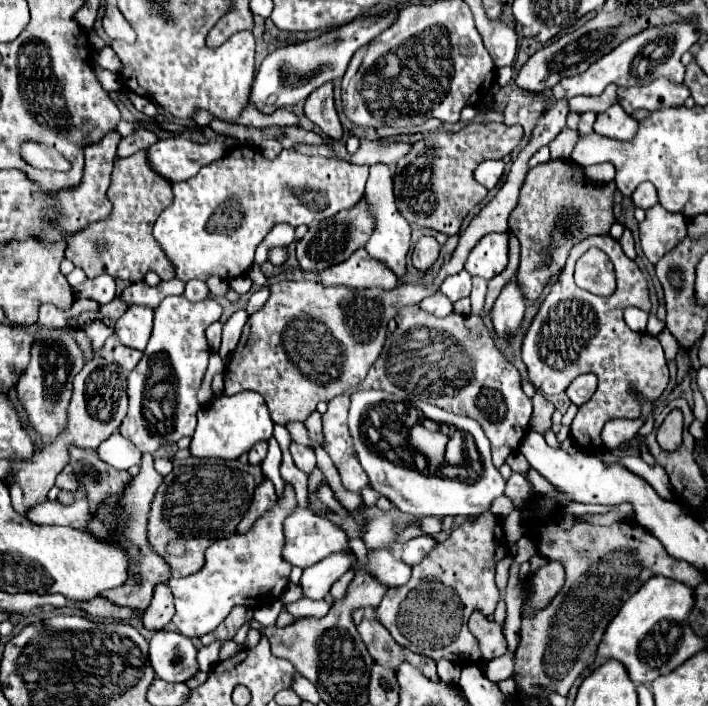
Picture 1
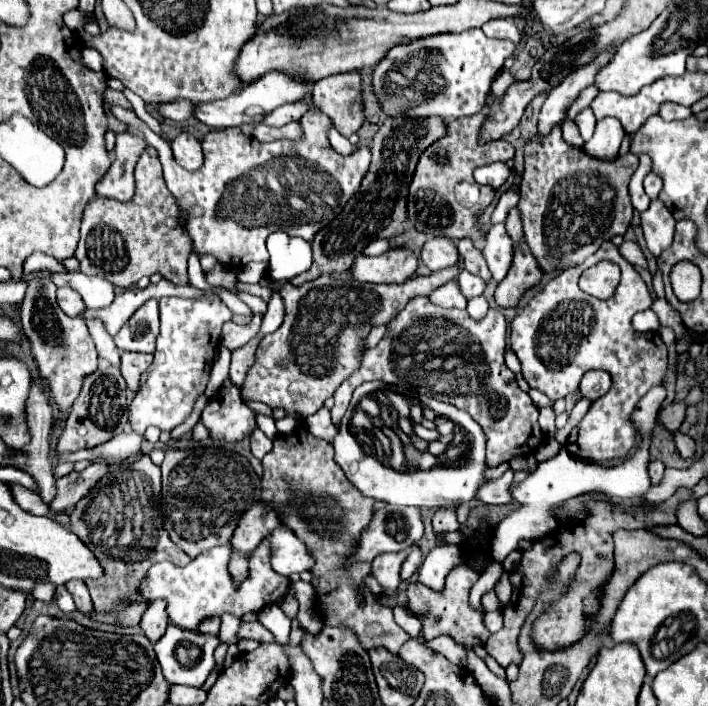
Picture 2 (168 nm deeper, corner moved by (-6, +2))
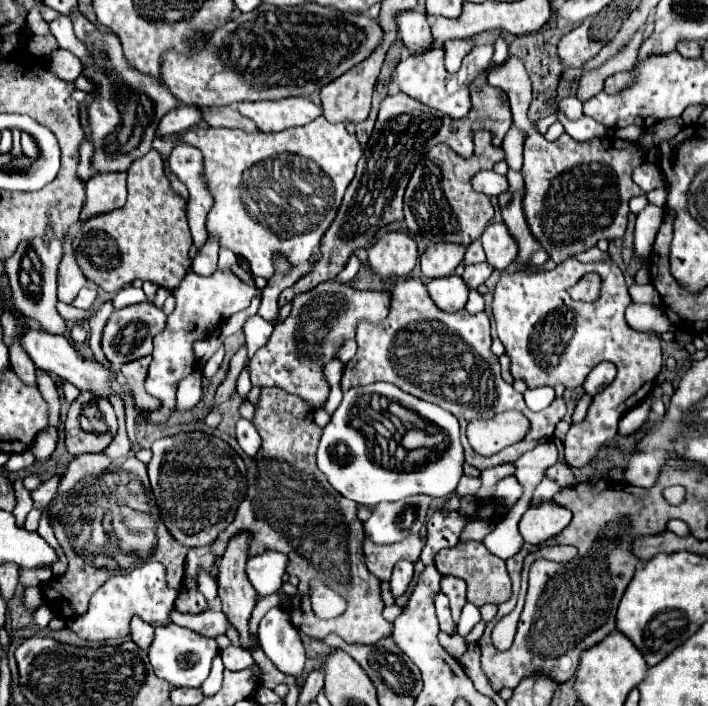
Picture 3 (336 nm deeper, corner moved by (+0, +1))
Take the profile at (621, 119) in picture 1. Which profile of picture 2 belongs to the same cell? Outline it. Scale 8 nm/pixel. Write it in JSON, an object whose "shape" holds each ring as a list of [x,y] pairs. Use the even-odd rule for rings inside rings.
{"shape":[[[604,118],[596,122],[594,136],[584,144],[584,150],[594,158],[614,158],[624,138],[624,128],[616,118]]]}

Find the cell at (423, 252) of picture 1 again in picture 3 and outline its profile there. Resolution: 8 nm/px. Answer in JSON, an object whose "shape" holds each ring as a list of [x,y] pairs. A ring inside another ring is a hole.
{"shape":[[[434,243],[420,257],[422,273],[430,279],[448,277],[462,263],[462,257],[464,257],[464,247],[462,245]]]}

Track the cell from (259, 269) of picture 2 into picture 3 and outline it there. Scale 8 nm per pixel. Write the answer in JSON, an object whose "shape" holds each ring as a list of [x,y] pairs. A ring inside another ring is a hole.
{"shape":[[[192,271],[184,277],[184,283],[174,289],[176,297],[176,309],[166,317],[166,327],[154,337],[154,353],[152,353],[152,363],[148,367],[148,375],[144,381],[146,391],[160,399],[160,407],[156,411],[150,411],[146,415],[146,421],[150,425],[164,425],[168,417],[174,411],[176,405],[176,389],[178,383],[188,377],[192,371],[196,371],[198,359],[194,355],[194,343],[200,339],[210,337],[210,325],[220,325],[224,323],[232,313],[244,311],[252,297],[256,295],[256,285],[252,279],[240,279],[238,275],[230,271],[216,271],[210,277],[194,275]]]}

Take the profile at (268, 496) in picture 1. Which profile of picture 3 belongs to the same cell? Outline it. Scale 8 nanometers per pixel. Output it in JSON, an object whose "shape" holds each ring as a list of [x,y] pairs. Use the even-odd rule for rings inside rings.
{"shape":[[[240,531],[228,541],[228,547],[226,547],[226,551],[218,563],[218,579],[216,581],[218,581],[218,597],[222,601],[222,611],[228,615],[232,625],[240,631],[242,645],[246,649],[252,649],[256,645],[256,641],[252,639],[252,635],[248,631],[248,619],[250,619],[250,613],[256,605],[256,591],[254,591],[254,587],[250,587],[250,581],[246,575],[248,547],[250,547],[250,531]]]}

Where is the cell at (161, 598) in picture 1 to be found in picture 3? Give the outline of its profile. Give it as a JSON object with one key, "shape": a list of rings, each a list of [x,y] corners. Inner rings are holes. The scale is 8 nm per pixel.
{"shape":[[[136,615],[130,621],[130,635],[132,635],[132,641],[138,647],[142,647],[142,651],[146,651],[154,641],[154,627]]]}

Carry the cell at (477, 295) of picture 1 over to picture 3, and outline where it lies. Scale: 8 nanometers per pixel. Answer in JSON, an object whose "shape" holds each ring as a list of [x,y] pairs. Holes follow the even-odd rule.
{"shape":[[[474,241],[466,247],[466,255],[464,255],[462,265],[476,265],[476,263],[482,263],[484,259],[486,257],[484,257],[484,251],[482,251],[482,243]]]}

